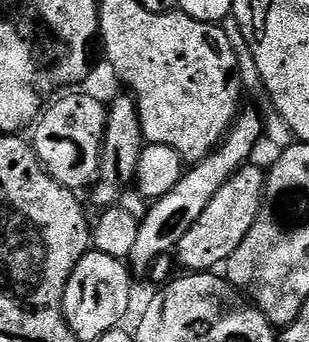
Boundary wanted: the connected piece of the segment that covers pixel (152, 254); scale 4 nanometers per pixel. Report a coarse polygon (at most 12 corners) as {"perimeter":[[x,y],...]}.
{"perimeter":[[243,111],[223,142],[140,219],[130,259],[171,255],[263,134]]}

